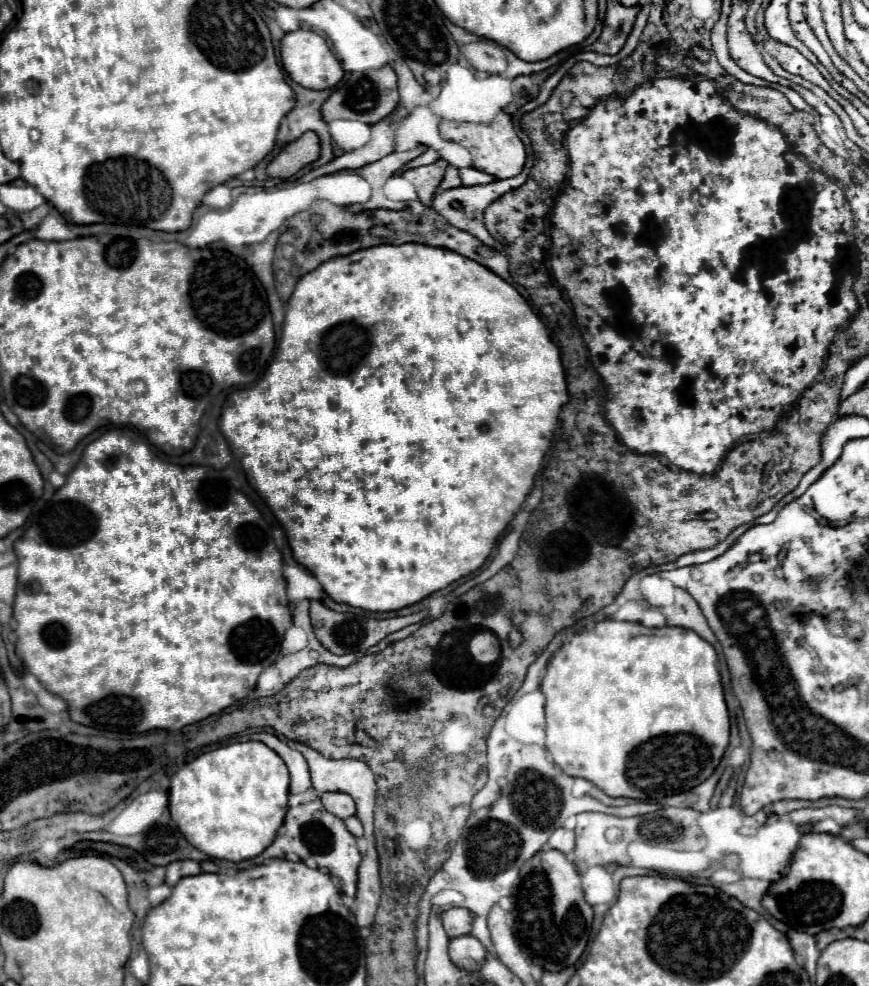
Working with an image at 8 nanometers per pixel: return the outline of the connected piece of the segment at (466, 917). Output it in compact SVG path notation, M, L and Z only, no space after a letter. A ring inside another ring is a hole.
M452 907L452 909L442 913L442 923L444 923L444 929L446 929L448 937L468 935L470 927L472 927L472 915L470 915L468 909Z

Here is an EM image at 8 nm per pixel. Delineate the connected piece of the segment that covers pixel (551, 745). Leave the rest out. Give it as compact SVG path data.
M614 619L600 621L592 631L576 633L570 643L564 643L556 651L556 655L546 667L546 675L542 679L540 691L546 697L546 749L552 753L552 759L564 773L572 777L582 777L594 783L610 797L654 801L668 795L690 791L696 785L704 783L714 773L730 743L730 715L724 699L722 677L718 671L718 655L708 641L704 641L700 635L696 635L690 629L682 629L682 627L650 629L640 623L626 623L626 621L614 621Z

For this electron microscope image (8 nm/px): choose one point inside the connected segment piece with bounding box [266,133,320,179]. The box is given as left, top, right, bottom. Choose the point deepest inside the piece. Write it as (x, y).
(299, 153)

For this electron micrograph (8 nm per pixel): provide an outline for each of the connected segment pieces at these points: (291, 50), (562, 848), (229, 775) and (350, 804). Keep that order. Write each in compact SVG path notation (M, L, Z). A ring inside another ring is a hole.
M298 29L298 31L284 35L284 39L282 39L282 65L288 71L292 81L300 83L302 87L316 89L316 91L332 89L344 77L344 69L340 65L340 61L334 57L334 53L330 51L326 39L310 29Z
M556 829L552 833L552 837L548 839L548 843L544 845L544 849L556 849L564 855L574 851L574 833L568 829Z
M260 741L232 743L198 755L172 775L170 813L186 841L214 859L244 861L260 855L276 837L288 809L288 769L284 761Z
M326 791L320 795L322 805L336 817L346 819L350 815L354 815L354 801L348 793L340 793L340 791Z

